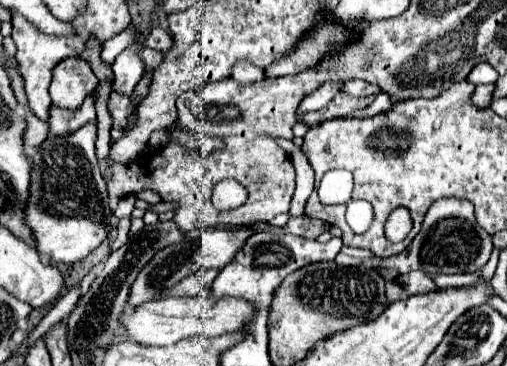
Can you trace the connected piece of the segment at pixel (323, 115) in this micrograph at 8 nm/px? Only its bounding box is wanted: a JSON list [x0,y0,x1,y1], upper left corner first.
[302,94,376,126]

